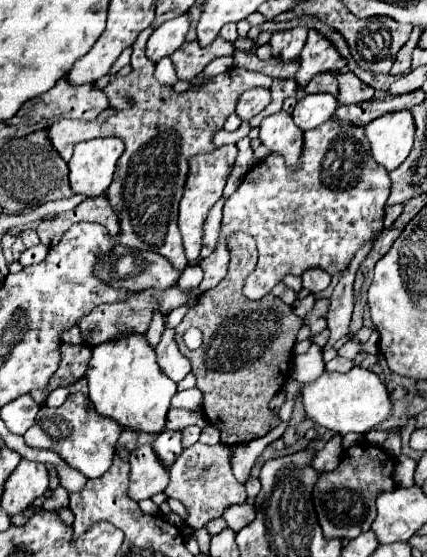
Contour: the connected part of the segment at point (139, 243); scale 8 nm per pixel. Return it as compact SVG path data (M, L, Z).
M149 26L137 36L131 56L131 74L113 80L105 88L109 94L109 104L117 108L117 114L107 120L91 122L61 118L49 126L49 138L66 162L71 159L73 146L77 142L85 142L95 136L121 138L125 142L125 152L121 156L125 162L125 184L115 186L115 196L107 196L119 216L119 242L137 250L159 252L167 256L173 266L183 270L187 266L187 258L181 232L177 228L177 210L189 174L189 158L195 154L213 152L217 148L213 144L213 136L215 132L223 130L225 118L235 112L237 98L255 86L269 88L271 78L233 66L197 88L175 92L171 86L163 86L155 80L155 62L145 54L145 44L153 30L155 28Z

